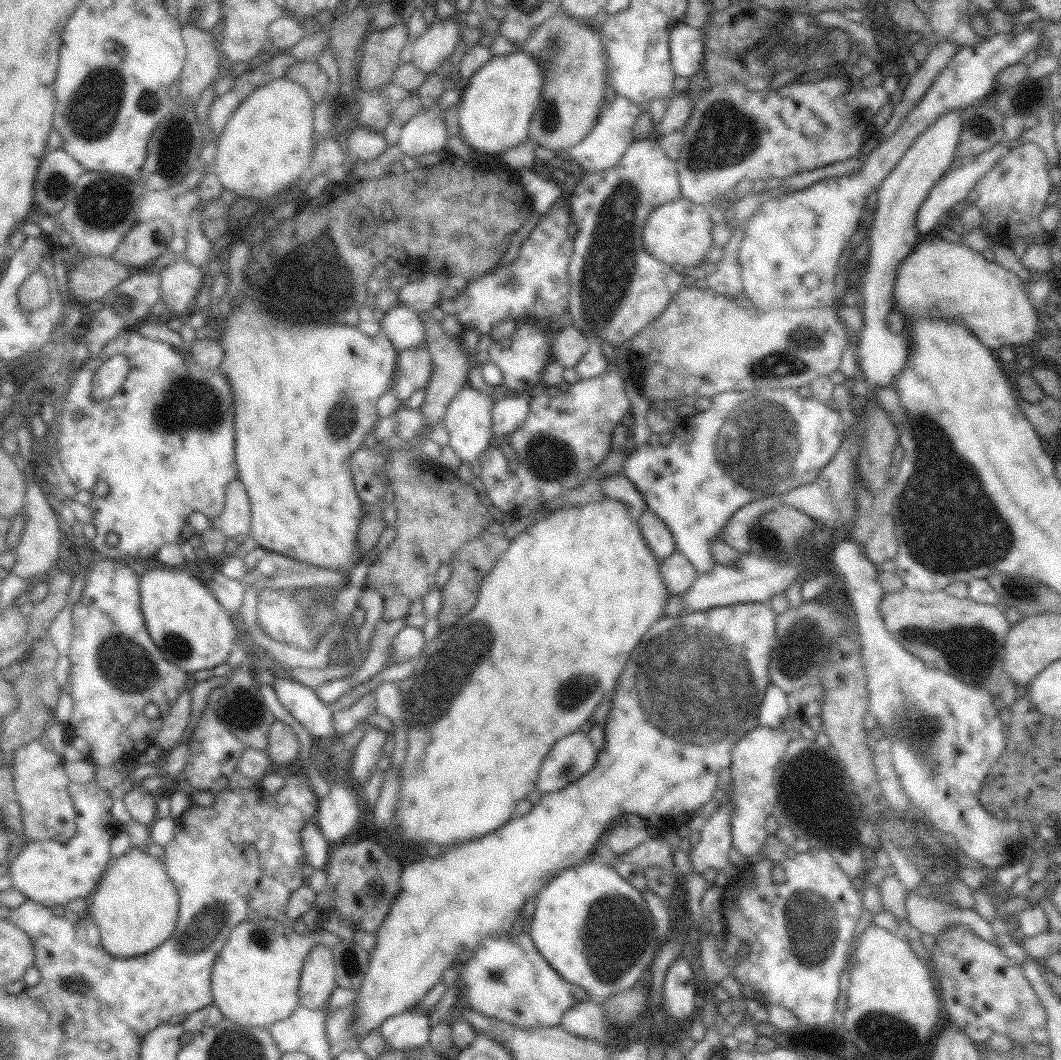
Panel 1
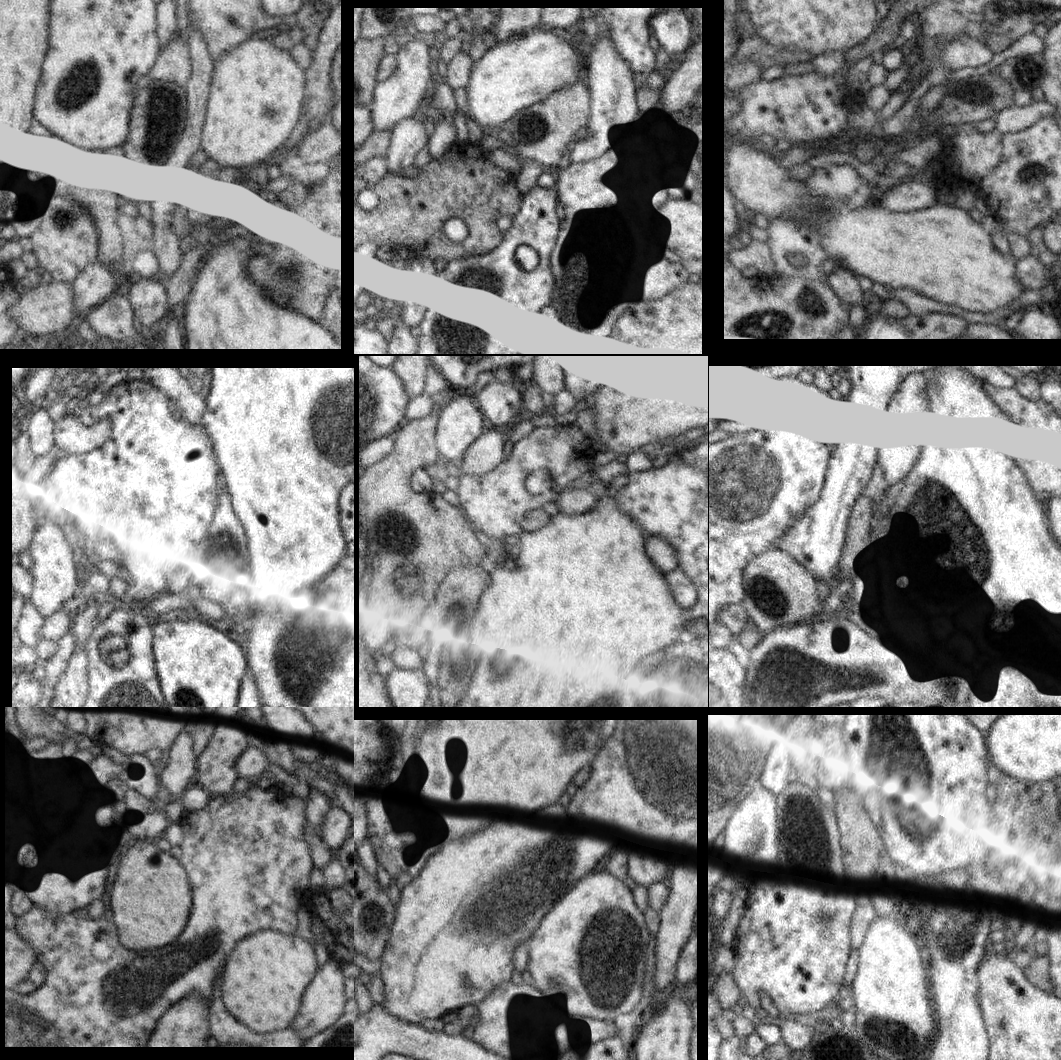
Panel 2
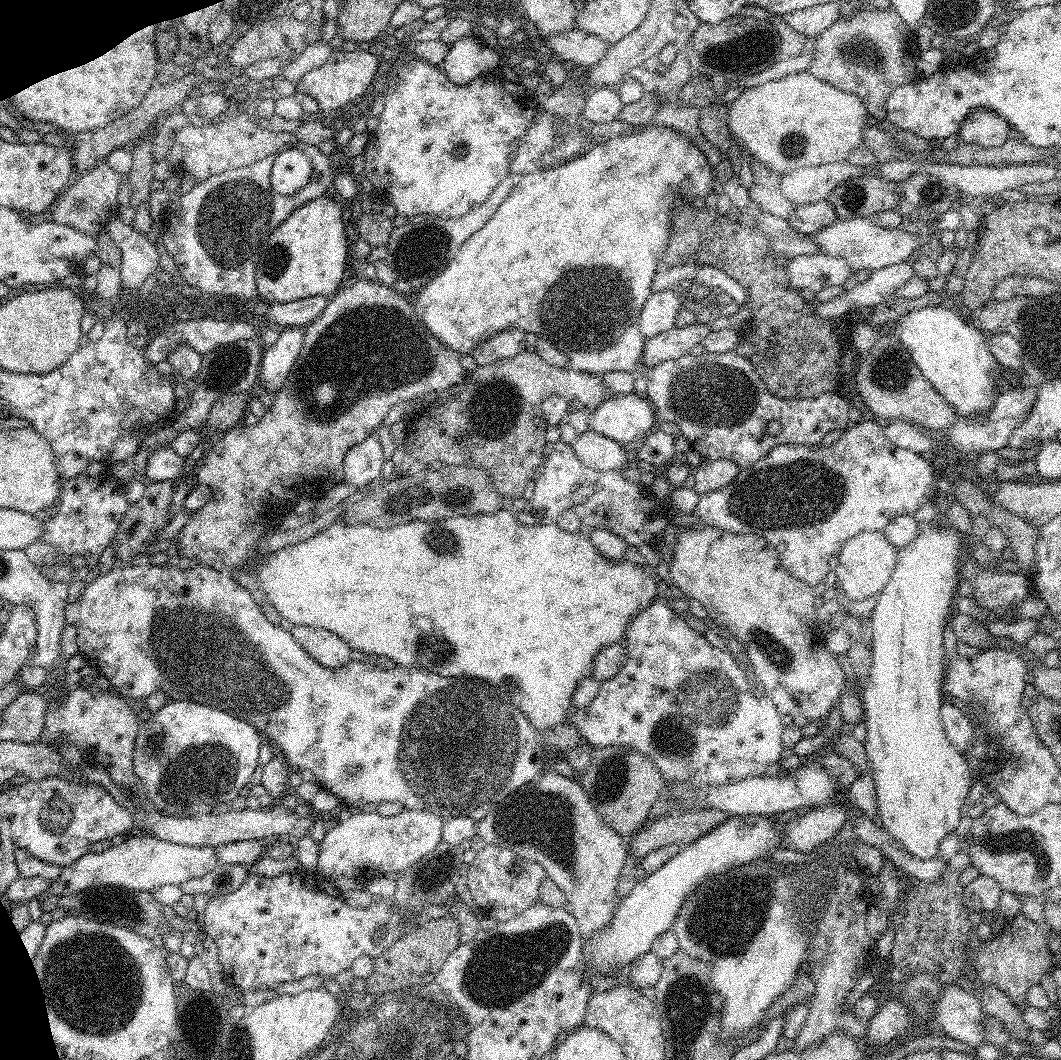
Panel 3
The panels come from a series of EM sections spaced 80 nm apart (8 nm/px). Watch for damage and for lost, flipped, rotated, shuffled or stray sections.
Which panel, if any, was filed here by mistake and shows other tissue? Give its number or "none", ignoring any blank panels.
none

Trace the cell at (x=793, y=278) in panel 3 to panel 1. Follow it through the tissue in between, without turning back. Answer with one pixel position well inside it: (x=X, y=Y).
(x=425, y=134)

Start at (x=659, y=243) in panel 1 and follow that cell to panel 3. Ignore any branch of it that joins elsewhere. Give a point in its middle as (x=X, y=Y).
(x=864, y=569)

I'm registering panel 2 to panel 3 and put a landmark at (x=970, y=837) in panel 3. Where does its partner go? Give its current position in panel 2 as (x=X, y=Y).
(x=1003, y=231)

